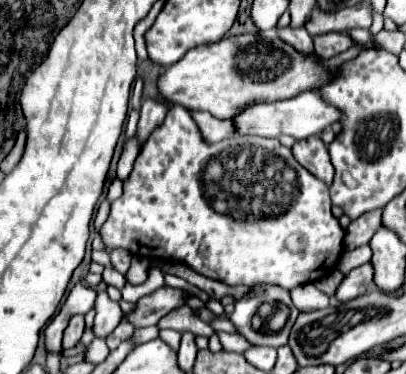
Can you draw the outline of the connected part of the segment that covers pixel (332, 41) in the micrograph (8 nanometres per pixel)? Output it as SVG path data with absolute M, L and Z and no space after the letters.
M322 34L322 36L316 36L314 38L314 48L316 48L316 54L320 58L332 58L344 50L348 50L350 46L366 46L366 44L356 44L350 36L346 34Z

